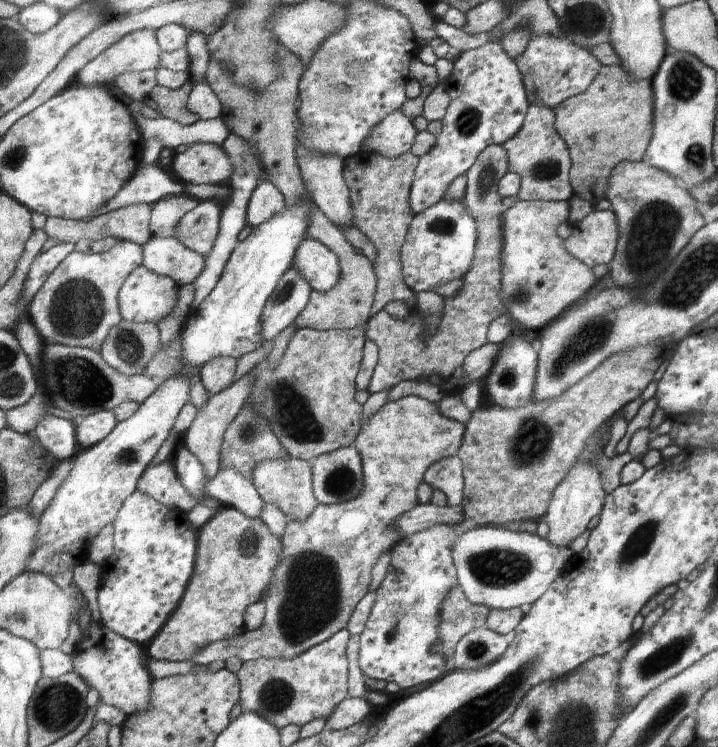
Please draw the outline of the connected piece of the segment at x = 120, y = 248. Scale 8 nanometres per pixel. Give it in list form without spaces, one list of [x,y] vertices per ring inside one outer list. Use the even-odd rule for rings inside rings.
[[[120,241],[103,253],[84,254],[72,251],[50,274],[40,288],[38,296],[32,302],[30,314],[36,323],[44,344],[62,344],[69,347],[84,347],[102,350],[103,342],[107,339],[112,328],[120,324],[123,318],[118,310],[118,290],[131,272],[143,264],[143,248],[130,241]]]

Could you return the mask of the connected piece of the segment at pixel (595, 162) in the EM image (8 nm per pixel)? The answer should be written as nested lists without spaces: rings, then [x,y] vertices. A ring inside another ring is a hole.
[[[606,65],[586,91],[570,99],[563,99],[554,111],[555,128],[560,136],[564,136],[564,140],[568,140],[568,144],[572,144],[571,160],[576,160],[576,168],[572,168],[572,188],[576,196],[587,200],[594,207],[607,195],[609,180],[616,166],[624,161],[636,162],[646,159],[655,122],[655,91],[652,81],[634,80],[631,72],[622,68],[622,65]]]

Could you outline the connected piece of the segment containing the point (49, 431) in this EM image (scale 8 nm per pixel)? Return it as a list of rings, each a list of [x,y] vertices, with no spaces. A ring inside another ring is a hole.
[[[46,414],[36,428],[40,444],[60,461],[71,460],[80,448],[76,440],[75,421],[63,417]]]

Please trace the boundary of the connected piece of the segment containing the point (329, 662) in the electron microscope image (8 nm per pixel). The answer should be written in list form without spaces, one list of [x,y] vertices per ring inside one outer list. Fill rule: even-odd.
[[[346,629],[338,631],[294,660],[259,658],[242,663],[236,673],[242,712],[257,712],[279,729],[291,724],[303,727],[315,718],[326,720],[347,698],[349,668],[346,650],[350,635]]]

